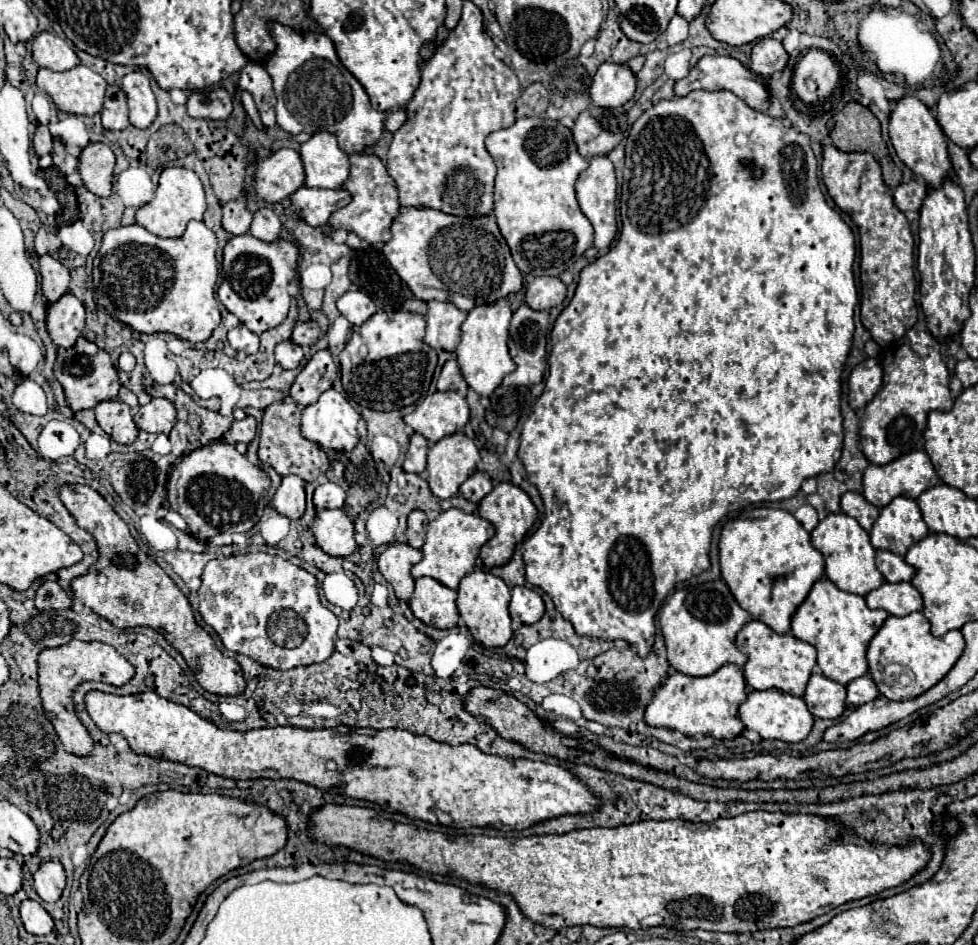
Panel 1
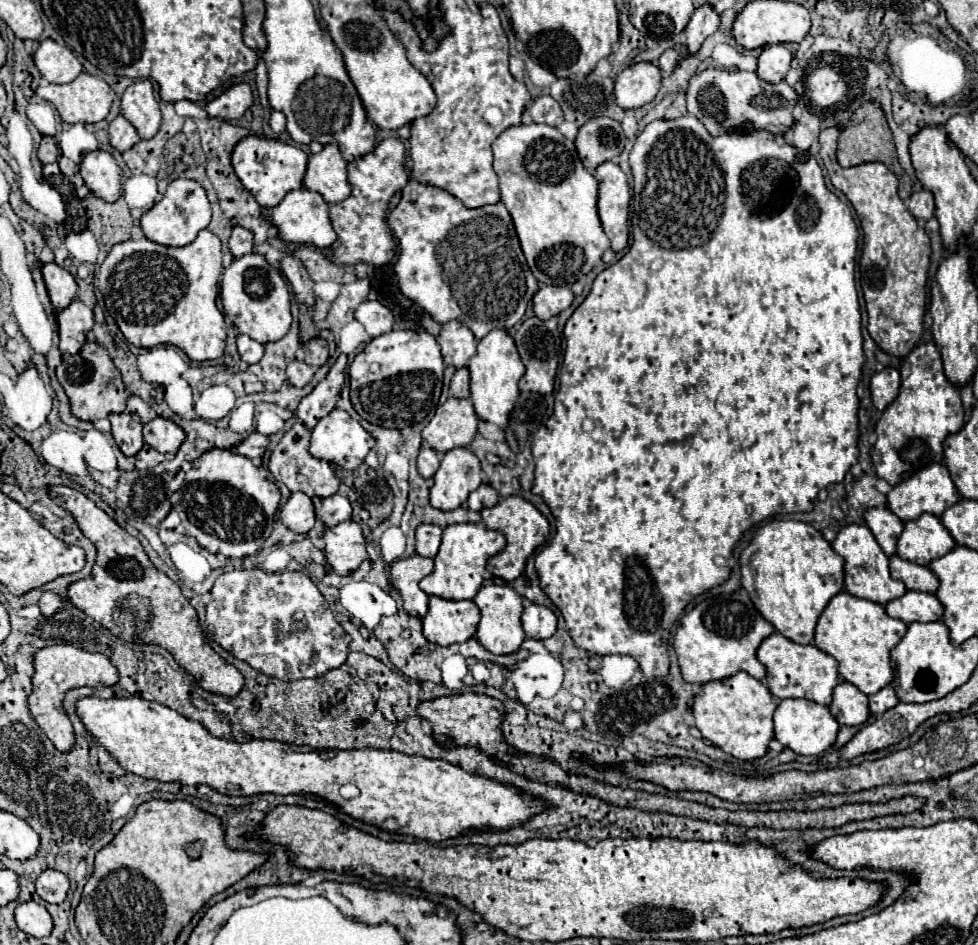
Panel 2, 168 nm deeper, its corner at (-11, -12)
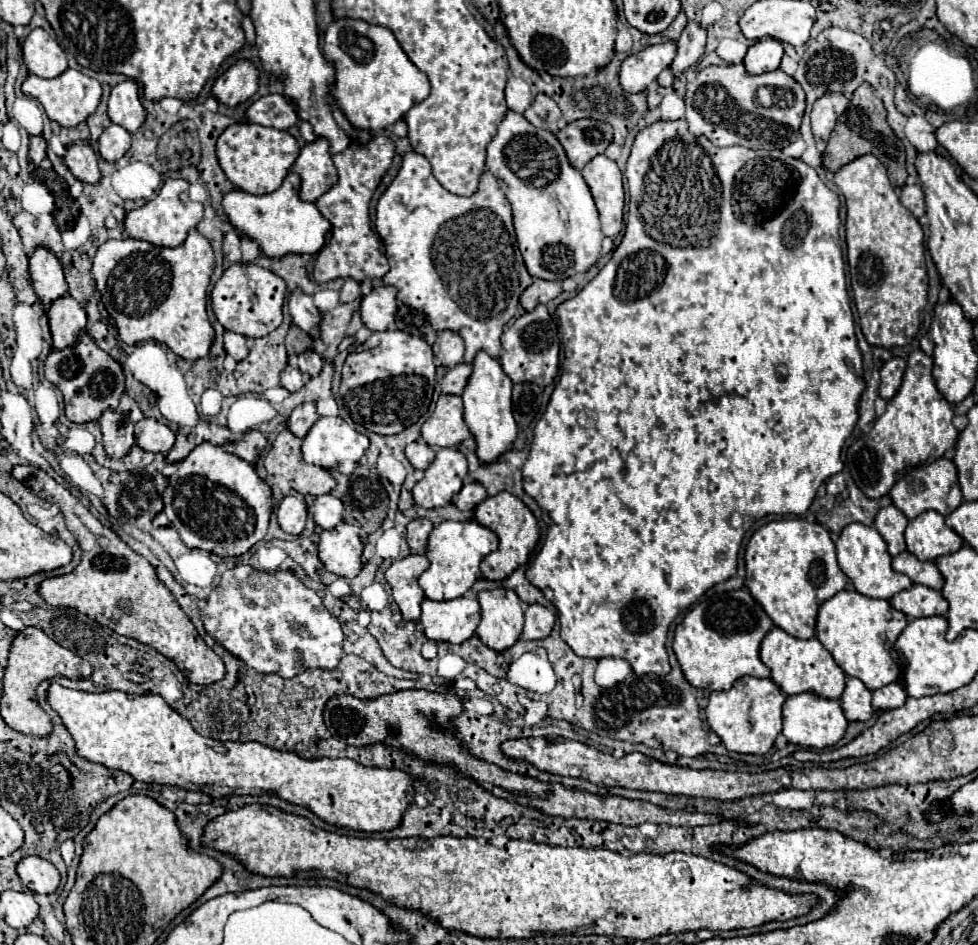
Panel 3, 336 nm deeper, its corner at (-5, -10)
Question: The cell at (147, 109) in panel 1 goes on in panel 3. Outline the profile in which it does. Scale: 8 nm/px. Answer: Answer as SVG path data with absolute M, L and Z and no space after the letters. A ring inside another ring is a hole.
M124 80L112 88L108 116L114 124L126 128L130 134L144 124L146 110L138 98L138 84L134 80Z

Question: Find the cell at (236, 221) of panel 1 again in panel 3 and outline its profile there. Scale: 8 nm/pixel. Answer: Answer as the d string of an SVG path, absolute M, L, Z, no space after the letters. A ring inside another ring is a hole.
M230 230L226 236L224 236L224 248L222 248L224 256L228 262L238 262L240 260L240 236L236 230Z

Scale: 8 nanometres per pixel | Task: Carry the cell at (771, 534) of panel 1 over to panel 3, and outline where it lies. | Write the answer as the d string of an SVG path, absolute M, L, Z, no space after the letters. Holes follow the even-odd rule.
M800 517L774 520L764 524L750 538L744 558L746 558L746 586L750 594L760 602L760 606L766 610L772 622L794 638L804 638L804 640L812 638L816 632L818 608L822 606L822 602L844 590L848 584L846 574L838 566L830 532L822 524L800 520Z

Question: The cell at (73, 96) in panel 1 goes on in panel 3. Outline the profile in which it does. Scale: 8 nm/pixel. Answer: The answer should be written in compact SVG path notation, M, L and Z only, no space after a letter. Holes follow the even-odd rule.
M68 68L66 72L62 72L60 76L56 76L56 78L52 78L52 80L46 80L46 78L28 74L28 78L26 78L24 84L22 84L22 92L24 92L26 96L36 98L36 100L44 106L44 112L46 112L46 116L48 116L50 120L58 122L60 126L78 126L78 124L84 122L84 120L96 110L96 106L100 104L102 86L100 86L98 80L88 78L88 76L84 76L82 72Z

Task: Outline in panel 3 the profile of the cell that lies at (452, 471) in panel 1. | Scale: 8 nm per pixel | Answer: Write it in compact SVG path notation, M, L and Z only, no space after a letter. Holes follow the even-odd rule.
M440 448L424 478L412 488L414 502L422 508L440 508L452 502L468 474L466 456L458 448Z

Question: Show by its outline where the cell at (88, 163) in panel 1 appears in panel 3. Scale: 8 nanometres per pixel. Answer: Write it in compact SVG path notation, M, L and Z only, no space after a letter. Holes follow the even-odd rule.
M72 144L72 146L68 146L62 160L80 182L94 184L94 182L100 180L98 160L96 160L94 150L88 144Z

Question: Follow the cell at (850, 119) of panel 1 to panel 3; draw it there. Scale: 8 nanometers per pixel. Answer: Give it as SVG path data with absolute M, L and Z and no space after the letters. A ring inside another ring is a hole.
M864 82L862 86L856 88L846 112L838 118L838 122L836 122L828 142L826 142L822 166L830 172L836 172L844 164L848 164L854 158L864 156L864 154L874 154L886 166L892 186L896 186L896 188L904 186L906 176L908 176L906 166L904 166L904 146L902 146L900 138L892 132L890 124L886 122L886 108L884 108L882 100L876 98L874 88L868 82Z

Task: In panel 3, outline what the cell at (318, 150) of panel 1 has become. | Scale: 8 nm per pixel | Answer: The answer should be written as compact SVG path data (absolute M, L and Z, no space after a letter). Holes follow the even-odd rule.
M316 138L300 150L294 162L294 170L302 180L300 198L304 202L316 202L326 190L330 190L330 186L338 182L338 174L328 148L330 144L326 138Z

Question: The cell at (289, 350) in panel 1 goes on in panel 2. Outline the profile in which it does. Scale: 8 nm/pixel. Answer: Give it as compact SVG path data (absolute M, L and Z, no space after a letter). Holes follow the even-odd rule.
M292 360L292 364L288 364L288 368L286 368L286 374L288 374L288 382L292 386L302 388L302 386L306 386L312 380L314 368L304 364L304 362L300 362L300 360Z

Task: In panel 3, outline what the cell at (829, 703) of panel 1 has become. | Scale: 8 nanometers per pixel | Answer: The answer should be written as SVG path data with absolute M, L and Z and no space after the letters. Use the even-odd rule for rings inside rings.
M848 678L846 690L840 698L840 704L844 708L844 714L848 720L870 720L874 708L872 708L872 692L858 680Z

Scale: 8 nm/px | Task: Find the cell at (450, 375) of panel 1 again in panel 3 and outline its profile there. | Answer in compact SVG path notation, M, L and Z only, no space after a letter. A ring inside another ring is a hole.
M458 364L454 368L450 368L446 372L446 376L442 378L440 386L442 386L442 392L444 394L462 394L468 380L470 380L470 374L472 374L472 368L468 364Z

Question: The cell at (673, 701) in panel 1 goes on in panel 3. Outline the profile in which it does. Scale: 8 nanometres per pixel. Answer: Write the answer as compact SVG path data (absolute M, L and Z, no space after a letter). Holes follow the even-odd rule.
M742 676L728 692L712 692L708 696L708 706L704 708L706 722L728 750L742 754L766 754L782 732L784 702L786 694L770 678Z

